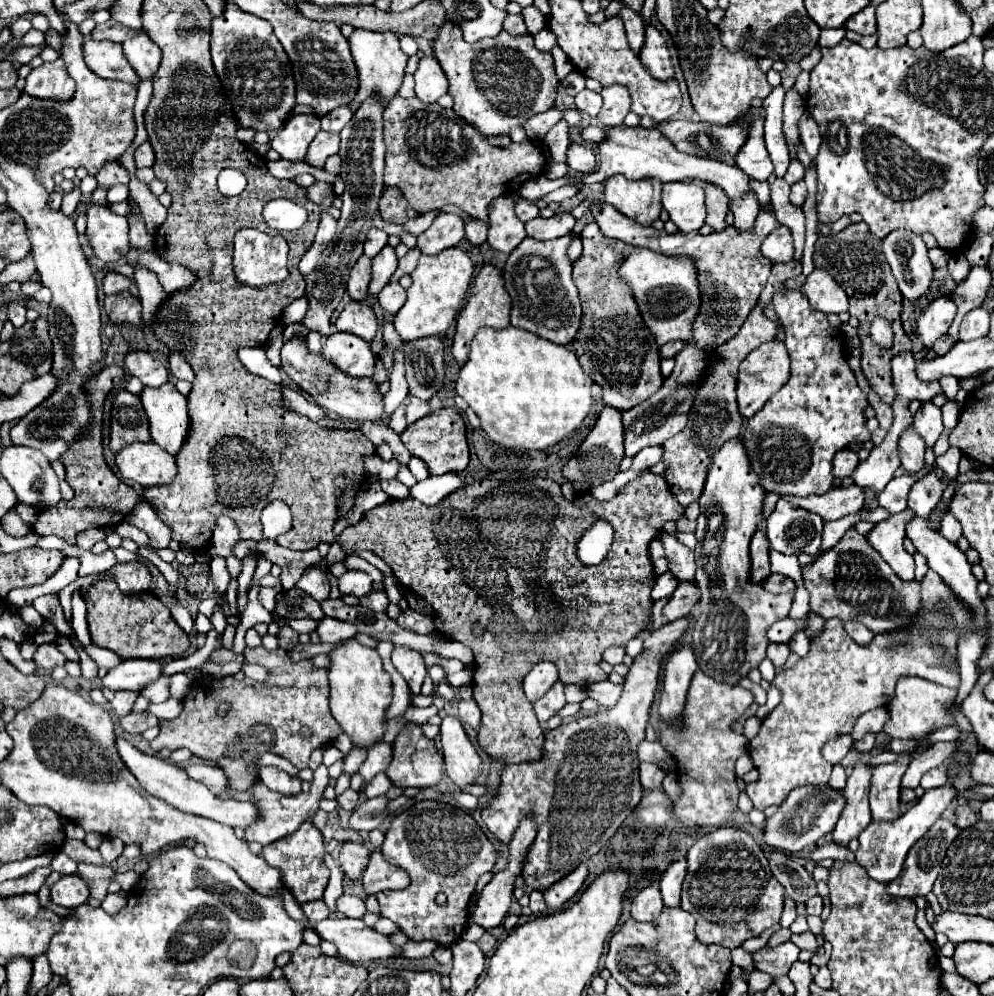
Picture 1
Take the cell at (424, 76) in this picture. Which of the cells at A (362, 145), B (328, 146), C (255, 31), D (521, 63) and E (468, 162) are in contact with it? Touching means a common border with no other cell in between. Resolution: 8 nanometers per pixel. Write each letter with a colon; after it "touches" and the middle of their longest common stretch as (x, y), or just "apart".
A: apart
B: apart
C: apart
D: touches (443, 70)
E: touches (424, 102)

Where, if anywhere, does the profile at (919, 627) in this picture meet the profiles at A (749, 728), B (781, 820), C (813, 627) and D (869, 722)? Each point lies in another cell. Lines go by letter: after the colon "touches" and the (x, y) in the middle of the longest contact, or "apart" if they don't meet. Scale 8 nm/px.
A: touches (758, 731)
B: touches (802, 785)
C: touches (819, 632)
D: touches (865, 712)

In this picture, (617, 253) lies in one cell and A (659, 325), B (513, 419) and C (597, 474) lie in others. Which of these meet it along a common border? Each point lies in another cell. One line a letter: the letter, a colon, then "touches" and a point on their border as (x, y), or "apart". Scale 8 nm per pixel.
A: touches (636, 300)
B: touches (580, 364)
C: touches (614, 407)

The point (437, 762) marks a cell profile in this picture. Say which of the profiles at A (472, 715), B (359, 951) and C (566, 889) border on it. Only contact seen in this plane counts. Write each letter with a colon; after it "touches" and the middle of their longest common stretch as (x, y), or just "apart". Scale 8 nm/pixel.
A: apart
B: apart
C: apart

